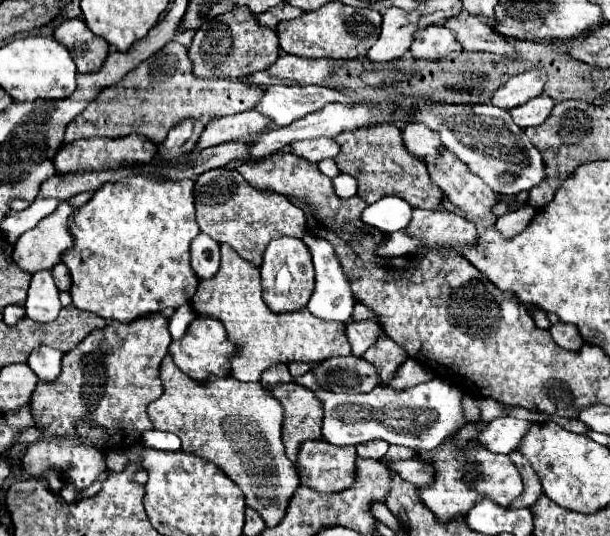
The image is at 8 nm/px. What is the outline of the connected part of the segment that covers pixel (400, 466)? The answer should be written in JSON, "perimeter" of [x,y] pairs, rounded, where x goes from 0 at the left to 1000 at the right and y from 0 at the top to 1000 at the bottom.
{"perimeter":[[[684,851],[677,858],[654,858],[644,866],[644,873],[657,884],[661,896],[667,896],[680,907],[707,907],[710,892],[713,892],[710,869]]]}

